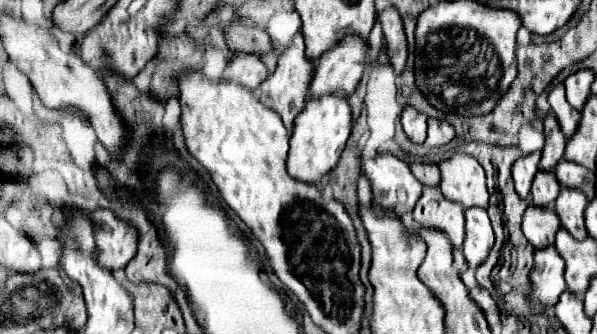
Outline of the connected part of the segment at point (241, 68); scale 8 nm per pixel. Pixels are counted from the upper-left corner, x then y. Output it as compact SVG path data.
M244 53L244 55L234 55L226 69L222 79L240 83L252 91L258 89L258 85L268 77L268 71L264 67L264 63L260 61L260 57L252 55L252 53Z

